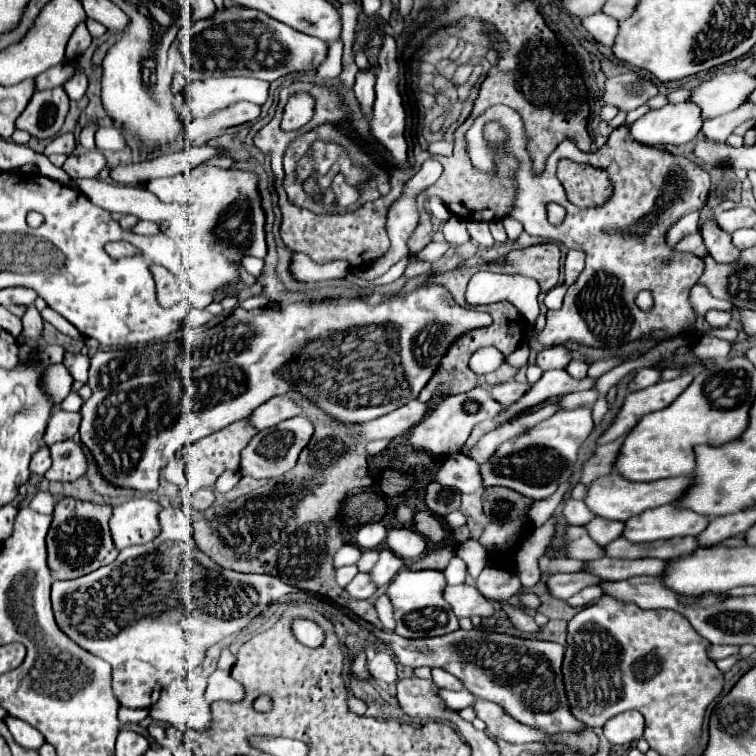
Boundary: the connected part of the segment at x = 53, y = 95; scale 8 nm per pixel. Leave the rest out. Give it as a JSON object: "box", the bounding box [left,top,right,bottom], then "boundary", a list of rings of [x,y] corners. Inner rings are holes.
{"box":[15,87,69,139],"boundary":[[[63,87],[37,91],[31,97],[27,109],[15,121],[15,125],[17,129],[29,131],[33,137],[47,139],[61,129],[67,111],[69,111],[69,97]]]}

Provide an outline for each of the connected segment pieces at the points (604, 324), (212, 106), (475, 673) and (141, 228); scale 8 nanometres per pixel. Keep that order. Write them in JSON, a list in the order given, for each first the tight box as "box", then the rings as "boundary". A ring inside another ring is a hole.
[{"box":[465,105,711,347],"boundary":[[[505,105],[489,107],[465,133],[471,165],[481,171],[493,169],[493,161],[489,161],[489,153],[485,153],[485,141],[481,141],[481,125],[485,125],[485,121],[501,121],[501,125],[509,129],[509,147],[513,147],[515,155],[521,159],[519,201],[513,217],[523,223],[529,235],[557,239],[567,249],[583,249],[587,253],[585,269],[567,289],[563,307],[547,313],[547,325],[537,333],[537,341],[545,347],[563,345],[567,341],[577,341],[587,347],[619,347],[623,343],[637,341],[643,335],[671,339],[679,333],[691,331],[691,323],[697,315],[689,303],[689,291],[699,281],[705,265],[697,255],[679,253],[675,247],[669,247],[665,237],[669,227],[683,215],[705,207],[711,187],[709,173],[683,155],[671,155],[669,151],[633,141],[629,127],[621,125],[613,129],[609,141],[595,153],[581,151],[571,139],[561,141],[547,157],[543,173],[537,175],[533,173],[533,163],[527,151],[529,137],[523,121],[517,111]],[[561,159],[595,163],[605,169],[613,185],[611,199],[599,207],[575,207],[567,199],[565,189],[557,178]],[[549,203],[559,203],[565,207],[567,213],[561,225],[551,225],[547,221]],[[639,221],[643,221],[643,227],[633,229],[631,225]],[[645,289],[653,295],[653,307],[649,311],[641,311],[635,305],[637,293]]]},{"box":[187,77,269,117],"boundary":[[[209,77],[189,85],[187,99],[193,117],[207,117],[237,101],[263,105],[267,101],[269,83],[249,77]]]},{"box":[373,631,583,733],"boundary":[[[373,631],[381,637],[395,653],[397,661],[407,667],[441,667],[461,679],[467,691],[473,695],[493,701],[505,711],[533,727],[545,727],[549,733],[561,731],[577,731],[583,725],[573,719],[569,713],[569,703],[563,689],[563,653],[565,647],[549,641],[537,639],[517,639],[511,635],[499,635],[491,631],[455,631],[441,637],[427,637],[427,639],[407,639],[397,633],[387,631]]]},{"box":[132,220,160,235],"boundary":[[[140,220],[132,232],[139,235],[156,235],[160,233],[160,228],[157,223],[151,221]]]}]

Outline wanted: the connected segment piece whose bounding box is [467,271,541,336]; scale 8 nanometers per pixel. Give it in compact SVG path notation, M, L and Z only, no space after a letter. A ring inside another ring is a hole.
M477 271L467 285L467 303L469 305L487 305L495 303L495 295L505 295L505 300L515 306L527 321L529 321L526 336L530 334L535 320L540 314L538 295L541 289L539 283L525 275L503 275Z

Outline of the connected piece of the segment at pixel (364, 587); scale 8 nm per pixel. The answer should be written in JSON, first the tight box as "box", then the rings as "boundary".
{"box":[345,573,379,599],"boundary":[[[359,573],[345,589],[349,589],[349,595],[353,595],[357,599],[369,599],[371,595],[375,595],[375,591],[379,587],[371,581],[369,573]]]}

